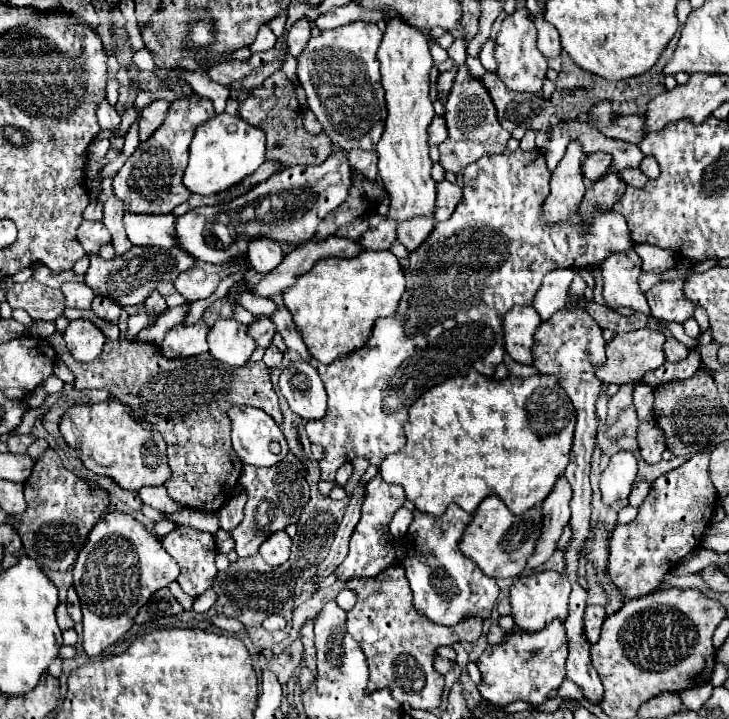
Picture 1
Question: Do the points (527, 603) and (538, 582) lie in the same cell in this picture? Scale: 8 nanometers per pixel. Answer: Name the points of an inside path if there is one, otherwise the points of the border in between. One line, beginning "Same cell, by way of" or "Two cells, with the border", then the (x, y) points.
Same cell, by way of (538, 592)

